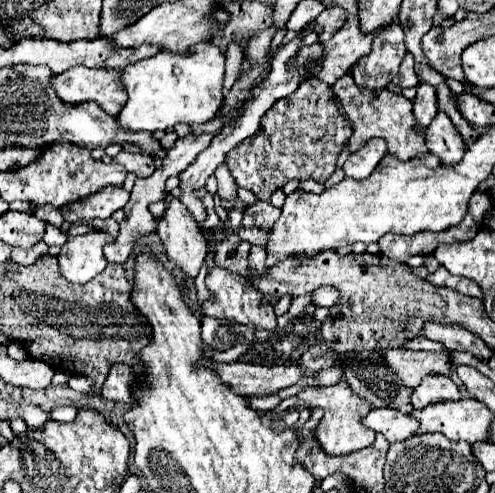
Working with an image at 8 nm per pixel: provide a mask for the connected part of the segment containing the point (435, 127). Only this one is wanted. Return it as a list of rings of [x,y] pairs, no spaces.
[[[439,112],[433,118],[433,124],[429,124],[425,132],[425,140],[429,152],[439,156],[447,166],[457,164],[465,154],[465,144],[461,140],[461,134],[455,130],[445,112]]]

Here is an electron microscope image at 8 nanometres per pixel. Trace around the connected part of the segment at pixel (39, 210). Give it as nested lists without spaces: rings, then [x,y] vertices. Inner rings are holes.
[[[37,206],[37,208],[33,210],[33,214],[35,214],[37,218],[41,218],[41,220],[45,220],[45,222],[57,226],[57,228],[61,228],[61,224],[65,222],[61,210],[57,210],[57,208],[53,208],[53,206]]]

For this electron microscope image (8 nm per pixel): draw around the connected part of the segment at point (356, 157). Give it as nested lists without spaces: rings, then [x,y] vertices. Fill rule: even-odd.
[[[373,138],[369,140],[359,152],[353,152],[343,170],[345,170],[345,176],[347,178],[355,178],[355,180],[361,180],[361,178],[367,178],[371,176],[371,172],[377,168],[377,164],[381,162],[381,158],[387,154],[387,144],[385,140],[381,138]]]

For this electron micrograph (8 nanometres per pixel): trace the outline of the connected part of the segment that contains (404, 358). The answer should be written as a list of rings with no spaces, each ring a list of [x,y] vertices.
[[[383,350],[387,366],[401,376],[405,386],[417,388],[427,374],[451,374],[449,352],[415,352],[415,350]]]

